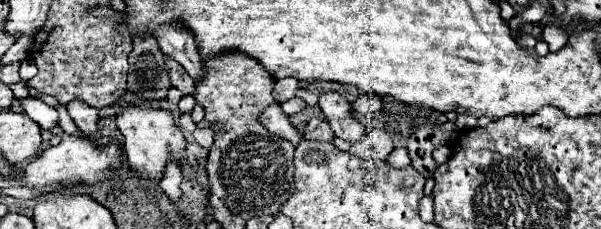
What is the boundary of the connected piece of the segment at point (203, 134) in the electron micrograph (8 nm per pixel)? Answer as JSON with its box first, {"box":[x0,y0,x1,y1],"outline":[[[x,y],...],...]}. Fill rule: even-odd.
{"box":[193,127,214,149],"outline":[[[196,127],[193,132],[194,139],[201,147],[210,149],[214,142],[214,132],[210,128]]]}

